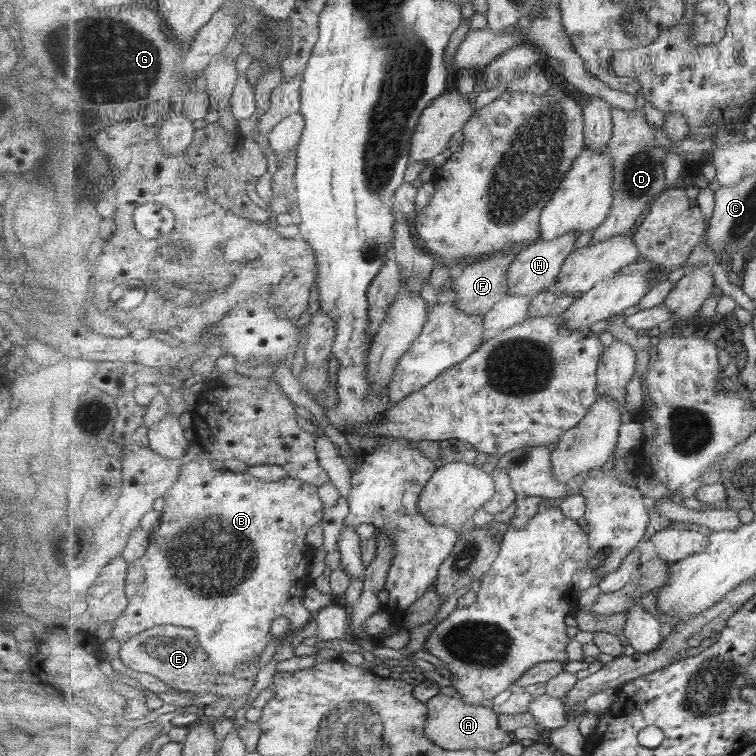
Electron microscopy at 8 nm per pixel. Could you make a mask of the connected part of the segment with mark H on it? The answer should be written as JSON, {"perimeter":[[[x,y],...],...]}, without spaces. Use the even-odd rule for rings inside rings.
{"perimeter":[[[571,231],[563,236],[559,236],[551,241],[543,241],[531,243],[529,246],[521,249],[515,262],[509,268],[509,277],[507,280],[509,296],[529,296],[533,298],[538,296],[543,290],[556,285],[560,276],[563,263],[568,256],[575,250],[579,238],[579,231]]]}

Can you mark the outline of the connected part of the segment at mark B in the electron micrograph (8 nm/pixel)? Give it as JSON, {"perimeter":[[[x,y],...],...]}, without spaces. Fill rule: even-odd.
{"perimeter":[[[193,459],[185,464],[181,469],[180,476],[173,484],[173,488],[164,496],[165,505],[162,511],[162,521],[157,530],[151,532],[149,545],[144,555],[132,562],[128,569],[128,577],[126,580],[126,593],[129,599],[127,610],[113,623],[112,637],[120,642],[127,642],[133,635],[137,635],[147,629],[159,625],[172,624],[185,628],[193,628],[199,636],[201,646],[205,648],[209,660],[213,662],[213,668],[219,674],[233,674],[241,664],[253,662],[255,658],[259,658],[265,648],[269,646],[269,642],[276,638],[271,634],[271,624],[275,618],[284,616],[291,624],[290,631],[297,633],[302,630],[305,623],[310,621],[314,615],[303,606],[303,598],[305,598],[305,590],[311,586],[309,579],[309,568],[314,561],[315,554],[313,549],[305,542],[305,536],[309,532],[309,528],[319,525],[323,518],[323,502],[319,498],[319,490],[317,485],[308,483],[290,477],[288,474],[279,481],[263,482],[255,476],[245,472],[232,472],[226,468],[220,467],[214,461]]]}

